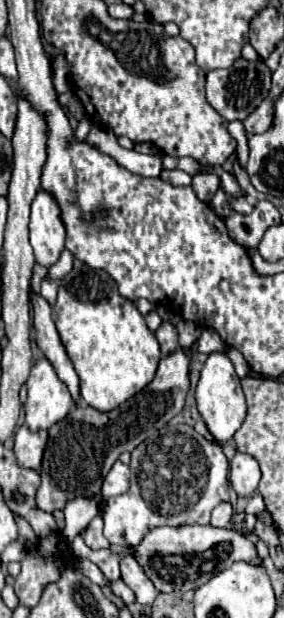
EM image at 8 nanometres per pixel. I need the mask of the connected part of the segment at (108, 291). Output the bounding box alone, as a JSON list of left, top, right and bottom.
[53,262,161,412]

